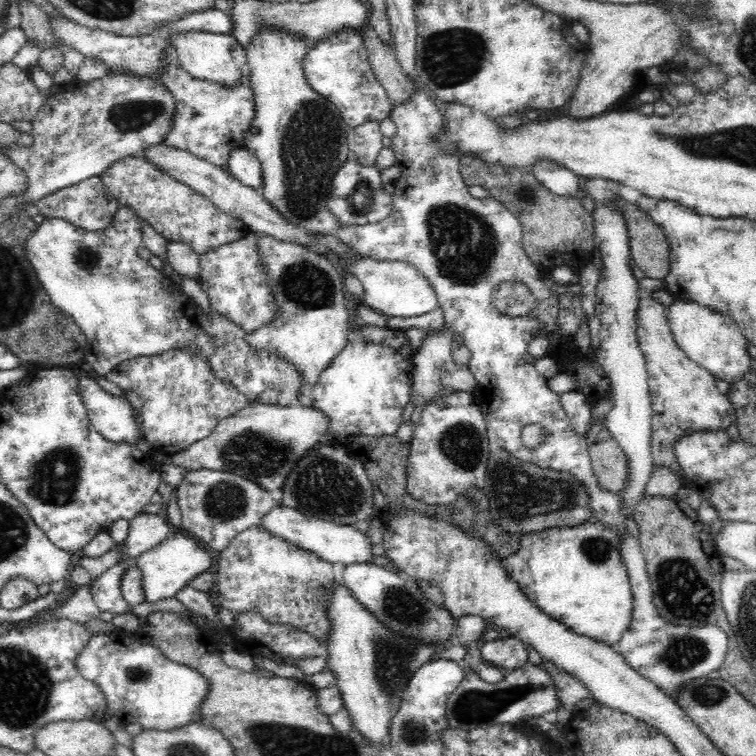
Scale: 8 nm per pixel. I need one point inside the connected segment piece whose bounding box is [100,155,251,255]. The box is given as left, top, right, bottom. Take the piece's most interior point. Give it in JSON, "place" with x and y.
{"place":[179,214]}

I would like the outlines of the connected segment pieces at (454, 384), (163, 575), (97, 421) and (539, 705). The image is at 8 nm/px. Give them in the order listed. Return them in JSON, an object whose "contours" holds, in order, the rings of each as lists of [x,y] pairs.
{"contours":[[[[444,324],[439,331],[427,332],[421,347],[416,351],[412,365],[410,389],[412,404],[415,406],[430,402],[444,388],[464,390],[472,394],[478,392],[474,375],[463,370],[463,367],[452,359],[452,338],[454,338],[454,334],[452,327]]],[[[174,530],[172,536],[164,540],[162,544],[144,552],[135,561],[134,565],[142,575],[143,602],[153,603],[175,597],[184,586],[188,586],[194,578],[198,578],[199,574],[212,570],[216,561],[217,555],[208,550],[208,547],[198,543],[198,540],[192,536],[180,530]]],[[[80,377],[79,383],[81,386],[80,397],[87,408],[92,428],[110,442],[136,445],[140,434],[143,433],[140,424],[136,422],[136,414],[140,414],[139,409],[135,409],[124,397],[108,394],[92,377]]],[[[526,662],[524,666],[505,670],[505,677],[496,684],[483,680],[476,672],[467,670],[464,680],[446,701],[445,717],[449,728],[468,732],[471,727],[510,724],[530,717],[556,711],[560,705],[553,690],[551,676],[541,665]]]]}

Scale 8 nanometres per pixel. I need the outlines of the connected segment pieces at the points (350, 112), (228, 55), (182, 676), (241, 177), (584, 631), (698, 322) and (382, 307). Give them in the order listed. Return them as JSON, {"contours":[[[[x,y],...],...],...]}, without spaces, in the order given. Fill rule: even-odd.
{"contours":[[[[338,30],[338,33],[310,47],[303,58],[303,70],[310,88],[334,104],[350,128],[369,120],[382,122],[390,118],[393,110],[386,89],[378,83],[370,67],[364,33],[365,30]]],[[[188,30],[173,35],[169,44],[175,47],[180,66],[191,78],[218,83],[222,88],[234,88],[239,86],[242,76],[247,72],[247,50],[241,48],[238,40],[231,35]]],[[[109,633],[95,634],[82,649],[76,667],[86,680],[97,684],[104,693],[107,712],[126,725],[138,722],[146,730],[172,730],[200,722],[201,704],[209,687],[206,677],[188,666],[170,661],[151,644],[125,644],[110,638]]],[[[245,147],[230,151],[228,162],[224,169],[241,184],[261,190],[261,162]]],[[[584,522],[574,527],[555,527],[522,536],[520,548],[507,558],[502,558],[502,567],[508,577],[518,584],[542,612],[561,622],[576,634],[616,644],[632,618],[634,595],[630,574],[620,555],[620,535],[616,529],[606,529],[596,522]]],[[[674,301],[666,314],[674,340],[703,369],[714,375],[715,380],[725,380],[728,384],[736,382],[750,370],[749,342],[743,330],[730,318],[690,301]]],[[[360,257],[350,264],[350,272],[363,286],[362,302],[389,317],[423,316],[439,307],[434,287],[416,267],[402,261],[377,261]]]]}

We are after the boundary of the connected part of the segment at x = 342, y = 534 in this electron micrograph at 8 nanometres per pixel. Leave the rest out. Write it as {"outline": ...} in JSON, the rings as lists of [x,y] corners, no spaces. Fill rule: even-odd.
{"outline":[[[279,504],[266,514],[260,526],[264,530],[268,530],[272,535],[284,538],[287,542],[316,554],[321,560],[326,560],[332,565],[340,563],[346,567],[355,563],[373,563],[376,566],[384,567],[394,574],[400,574],[402,579],[410,579],[402,572],[402,569],[398,569],[391,562],[390,558],[384,555],[374,556],[372,554],[373,543],[370,541],[370,537],[352,525],[336,525],[335,523],[300,513],[289,506]]]}

